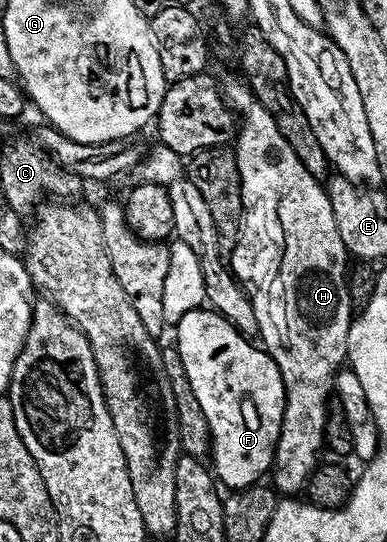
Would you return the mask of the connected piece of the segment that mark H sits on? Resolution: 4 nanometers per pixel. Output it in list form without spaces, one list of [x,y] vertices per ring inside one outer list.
[[[234,76],[234,78],[229,78],[226,82],[223,82],[223,93],[225,101],[229,103],[230,107],[239,112],[239,133],[235,138],[235,153],[239,164],[239,172],[241,173],[241,225],[237,232],[237,240],[234,242],[231,251],[231,257],[233,257],[233,262],[231,258],[231,269],[234,278],[241,283],[245,293],[249,295],[253,302],[260,345],[273,357],[275,364],[279,368],[279,376],[283,376],[285,407],[283,408],[279,440],[273,453],[271,467],[271,479],[273,478],[273,482],[271,481],[271,486],[278,495],[297,496],[304,491],[306,484],[309,483],[309,478],[313,475],[313,471],[319,465],[317,457],[320,456],[321,450],[323,454],[323,447],[325,446],[325,411],[327,403],[335,390],[337,372],[342,369],[349,353],[349,324],[355,317],[355,307],[349,301],[347,266],[345,270],[347,251],[343,240],[339,240],[339,228],[335,228],[335,212],[331,212],[328,189],[322,185],[318,178],[311,176],[311,172],[307,172],[307,168],[303,168],[303,164],[299,164],[299,156],[295,156],[291,144],[287,144],[287,140],[283,140],[283,132],[279,132],[279,128],[275,128],[275,120],[271,120],[271,112],[267,112],[267,108],[263,108],[263,104],[259,104],[259,100],[251,92],[249,85],[240,77]]]

